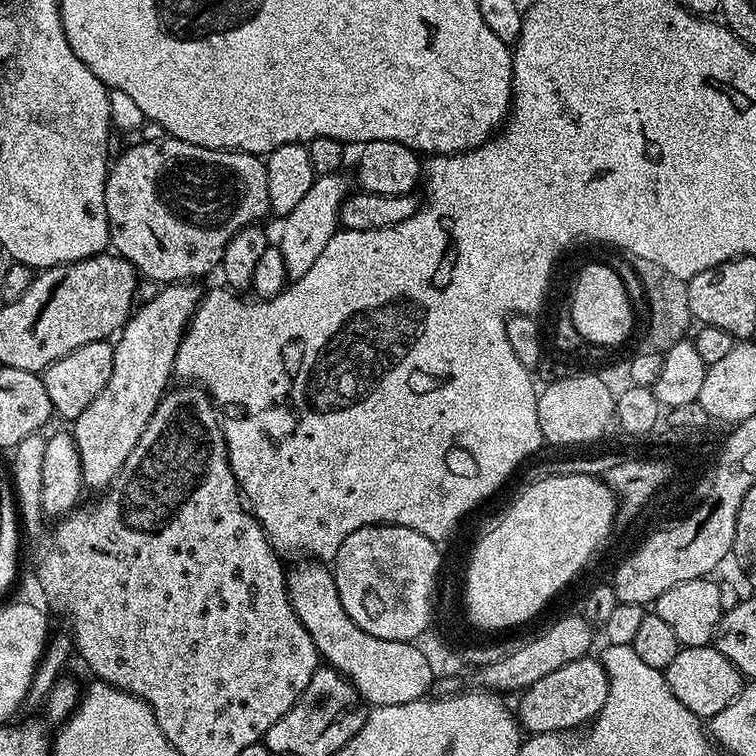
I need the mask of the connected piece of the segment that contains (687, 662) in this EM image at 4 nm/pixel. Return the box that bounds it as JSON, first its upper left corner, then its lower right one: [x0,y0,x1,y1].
[663,644,746,718]

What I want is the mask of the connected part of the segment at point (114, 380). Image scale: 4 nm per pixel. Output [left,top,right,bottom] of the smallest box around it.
[70,282,202,490]

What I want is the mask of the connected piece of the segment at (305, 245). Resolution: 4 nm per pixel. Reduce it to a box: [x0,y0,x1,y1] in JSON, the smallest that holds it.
[278,174,350,281]

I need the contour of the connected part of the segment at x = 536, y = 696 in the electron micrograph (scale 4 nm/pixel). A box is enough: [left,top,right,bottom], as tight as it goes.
[518,655,608,733]

